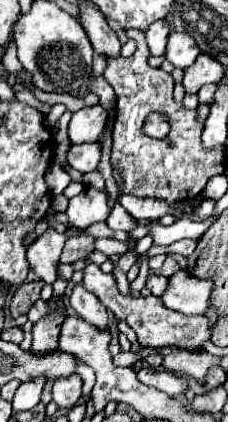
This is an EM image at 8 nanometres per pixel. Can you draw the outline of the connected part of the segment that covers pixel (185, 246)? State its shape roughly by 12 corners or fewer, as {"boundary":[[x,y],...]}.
{"boundary":[[180,240],[172,246],[152,246],[151,249],[166,249],[190,256],[196,248],[194,240]]}

